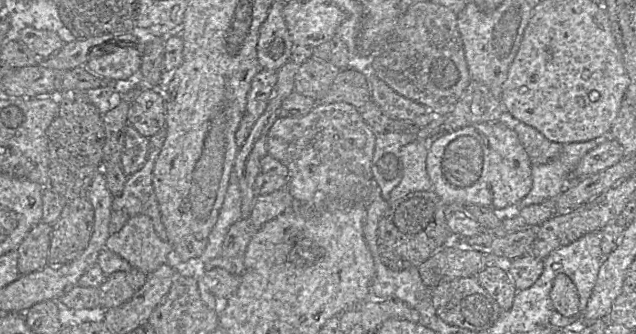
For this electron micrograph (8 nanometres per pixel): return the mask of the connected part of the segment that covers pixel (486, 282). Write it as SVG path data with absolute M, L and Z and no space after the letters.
M486 265L477 273L477 280L502 310L511 308L518 290L508 271L496 265Z

